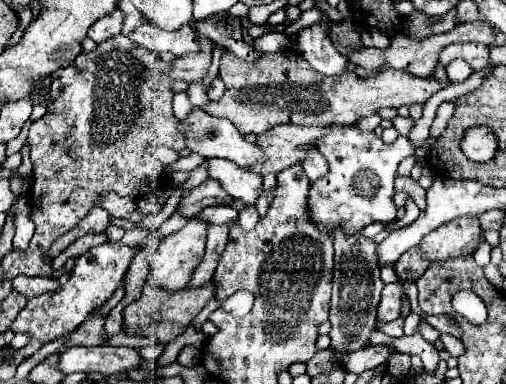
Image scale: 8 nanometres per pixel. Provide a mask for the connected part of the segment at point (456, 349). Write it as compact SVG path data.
M442 335L442 337L440 337L440 341L444 343L446 351L448 351L452 357L460 357L462 353L466 353L464 343L462 343L462 341L458 341L458 339L456 339L456 337L452 337L452 335Z

